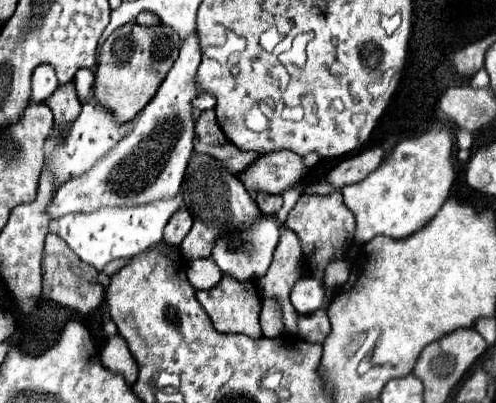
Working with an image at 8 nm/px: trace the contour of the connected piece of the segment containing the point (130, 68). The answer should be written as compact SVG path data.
M137 23L119 27L99 49L95 71L95 101L109 109L119 123L135 119L135 115L153 99L159 85L179 55L181 39L167 25L141 27Z

